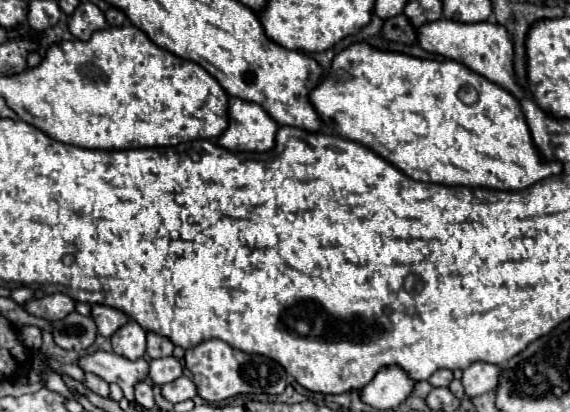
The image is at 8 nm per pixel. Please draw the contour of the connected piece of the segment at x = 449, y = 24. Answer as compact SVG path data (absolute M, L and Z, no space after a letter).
M442 18L418 30L418 44L430 54L440 54L448 60L464 64L466 68L482 74L490 82L516 82L514 44L510 32L502 24L490 24L490 22L458 24L454 20Z

